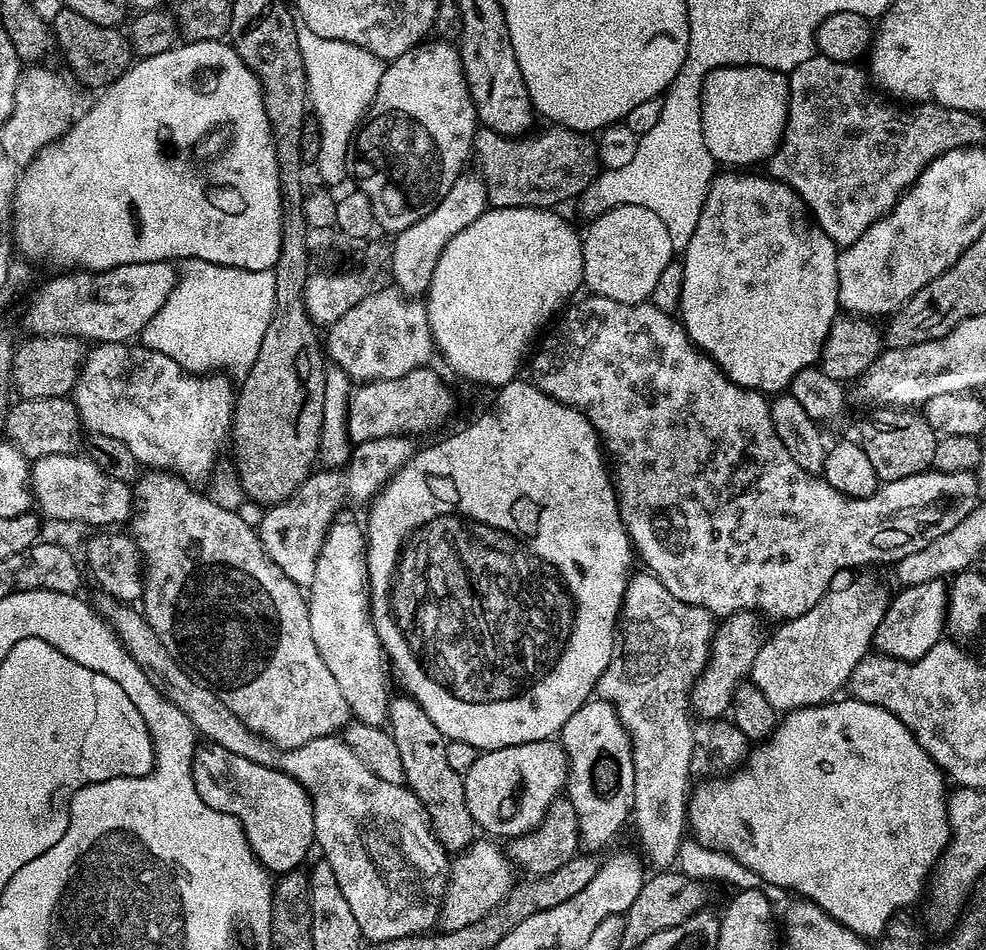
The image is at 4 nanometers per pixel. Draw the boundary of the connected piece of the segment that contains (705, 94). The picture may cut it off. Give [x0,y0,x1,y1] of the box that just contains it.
[700,65,788,168]

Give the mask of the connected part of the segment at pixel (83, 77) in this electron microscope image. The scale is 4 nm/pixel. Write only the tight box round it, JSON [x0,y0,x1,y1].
[50,7,134,90]

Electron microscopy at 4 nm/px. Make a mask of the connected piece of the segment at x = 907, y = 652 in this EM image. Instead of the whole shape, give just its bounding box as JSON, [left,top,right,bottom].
[874,580,950,660]

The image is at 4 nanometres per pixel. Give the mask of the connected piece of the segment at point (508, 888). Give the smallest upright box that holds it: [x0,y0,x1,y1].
[438,838,514,932]

